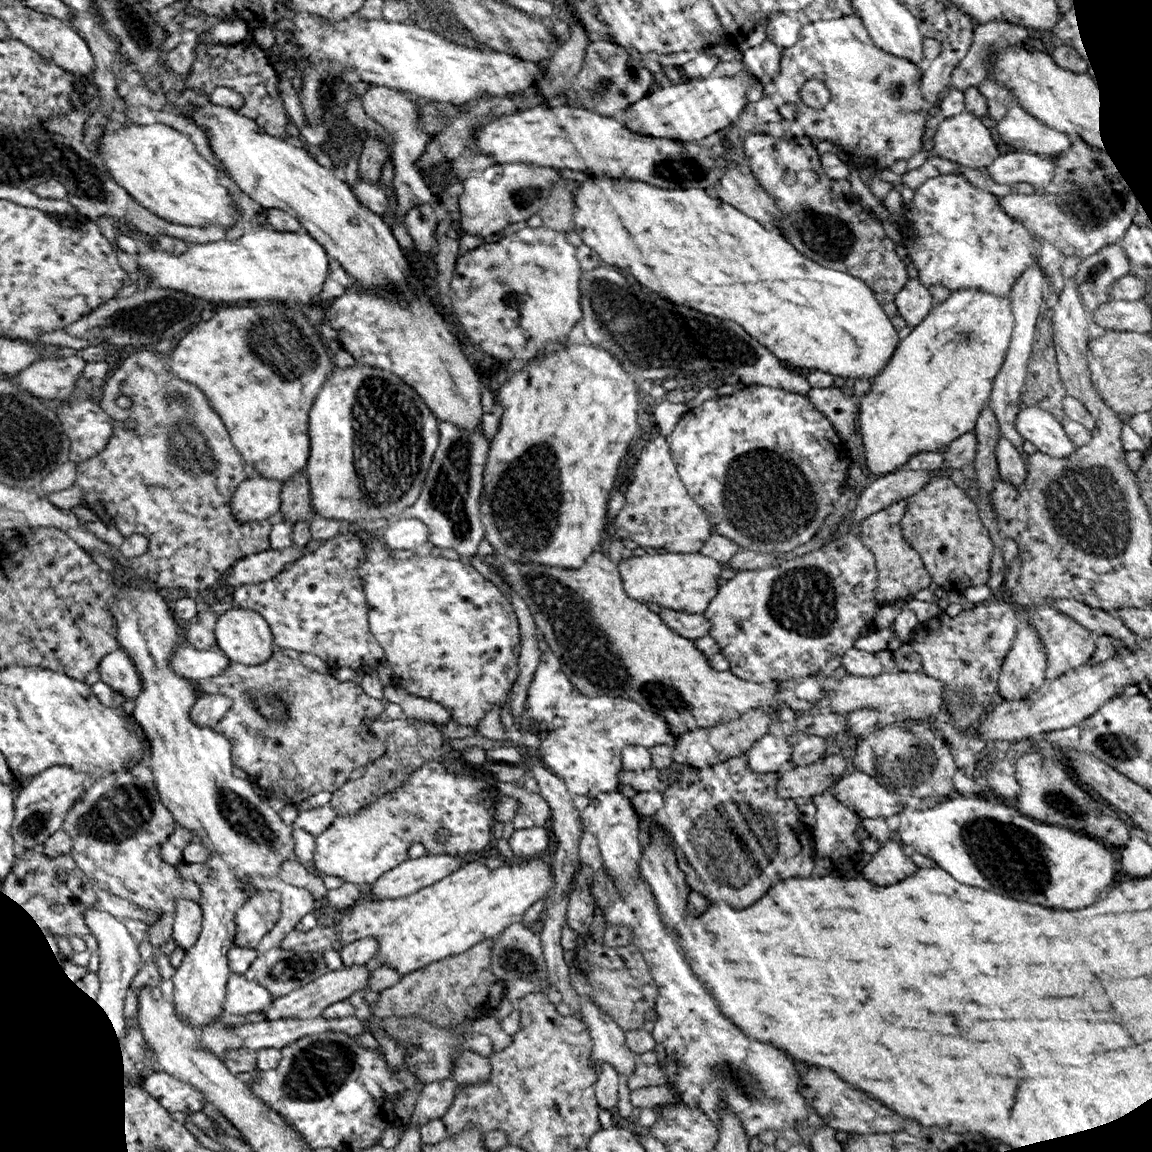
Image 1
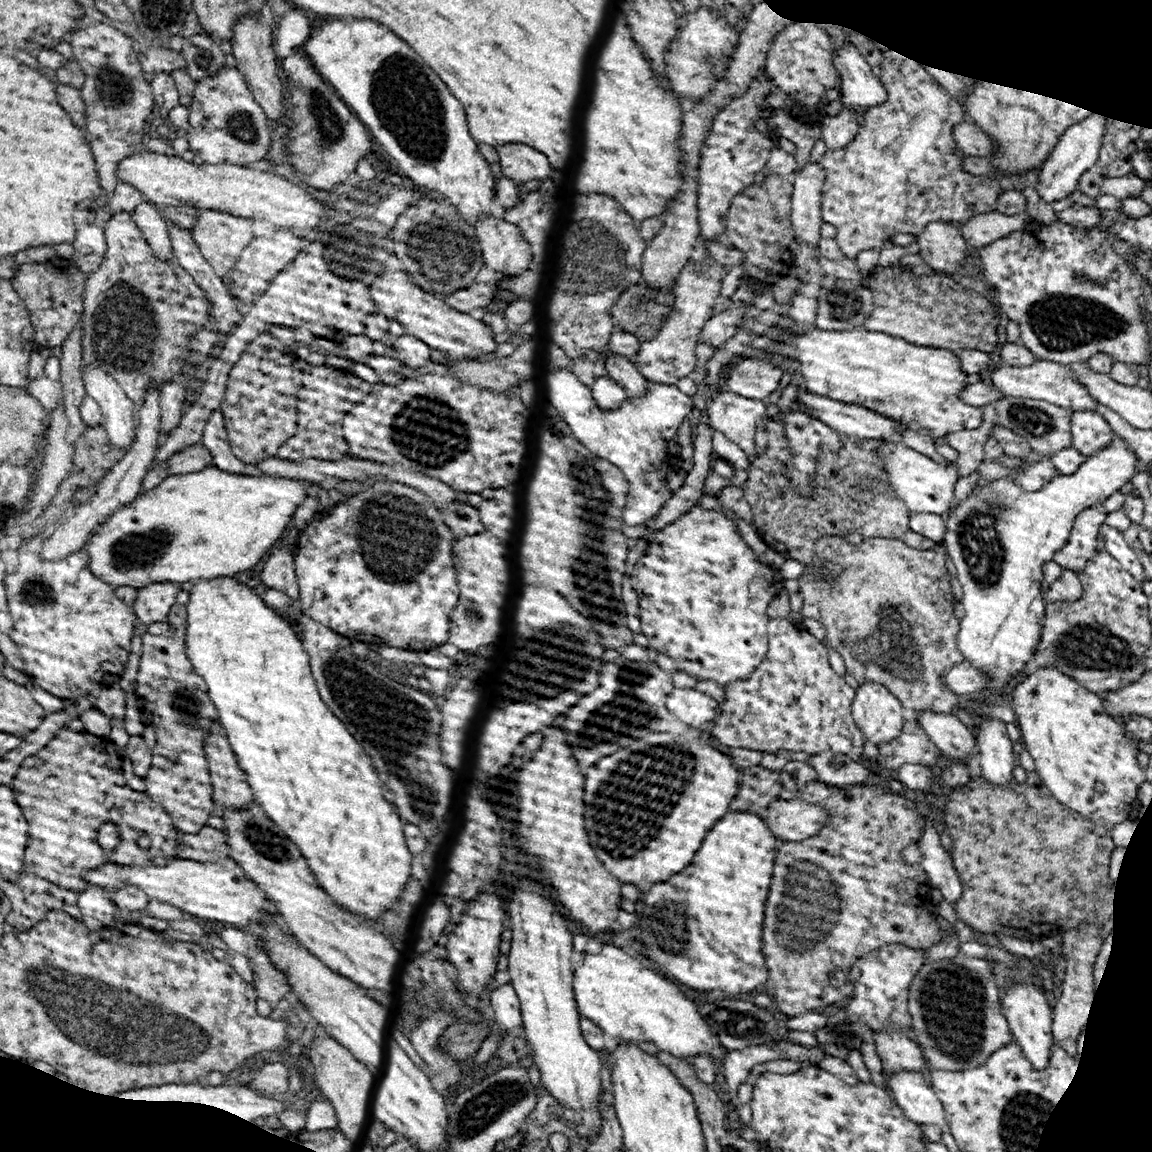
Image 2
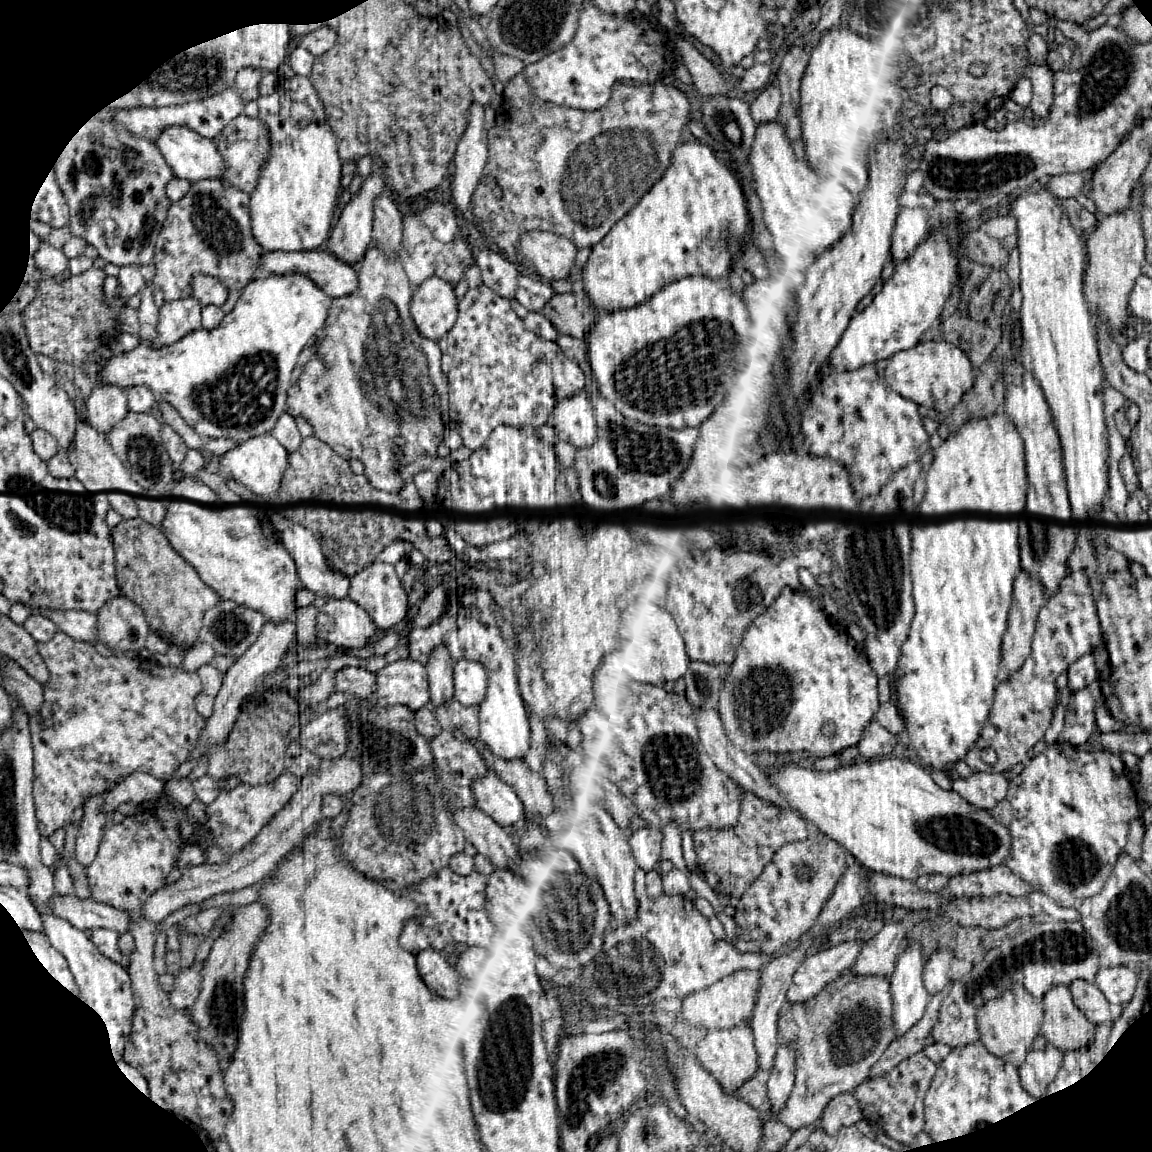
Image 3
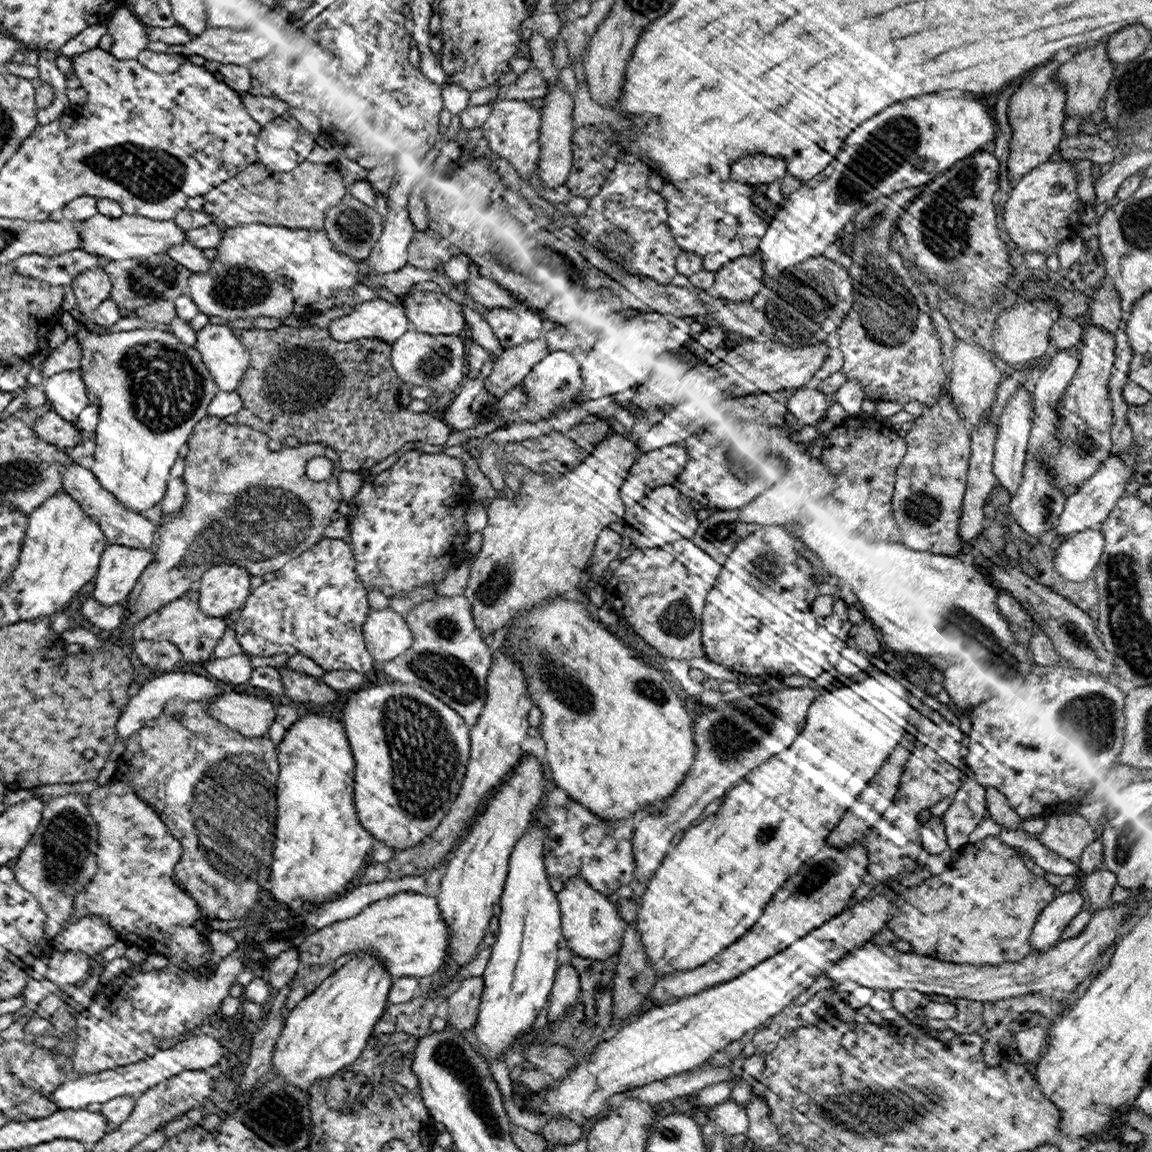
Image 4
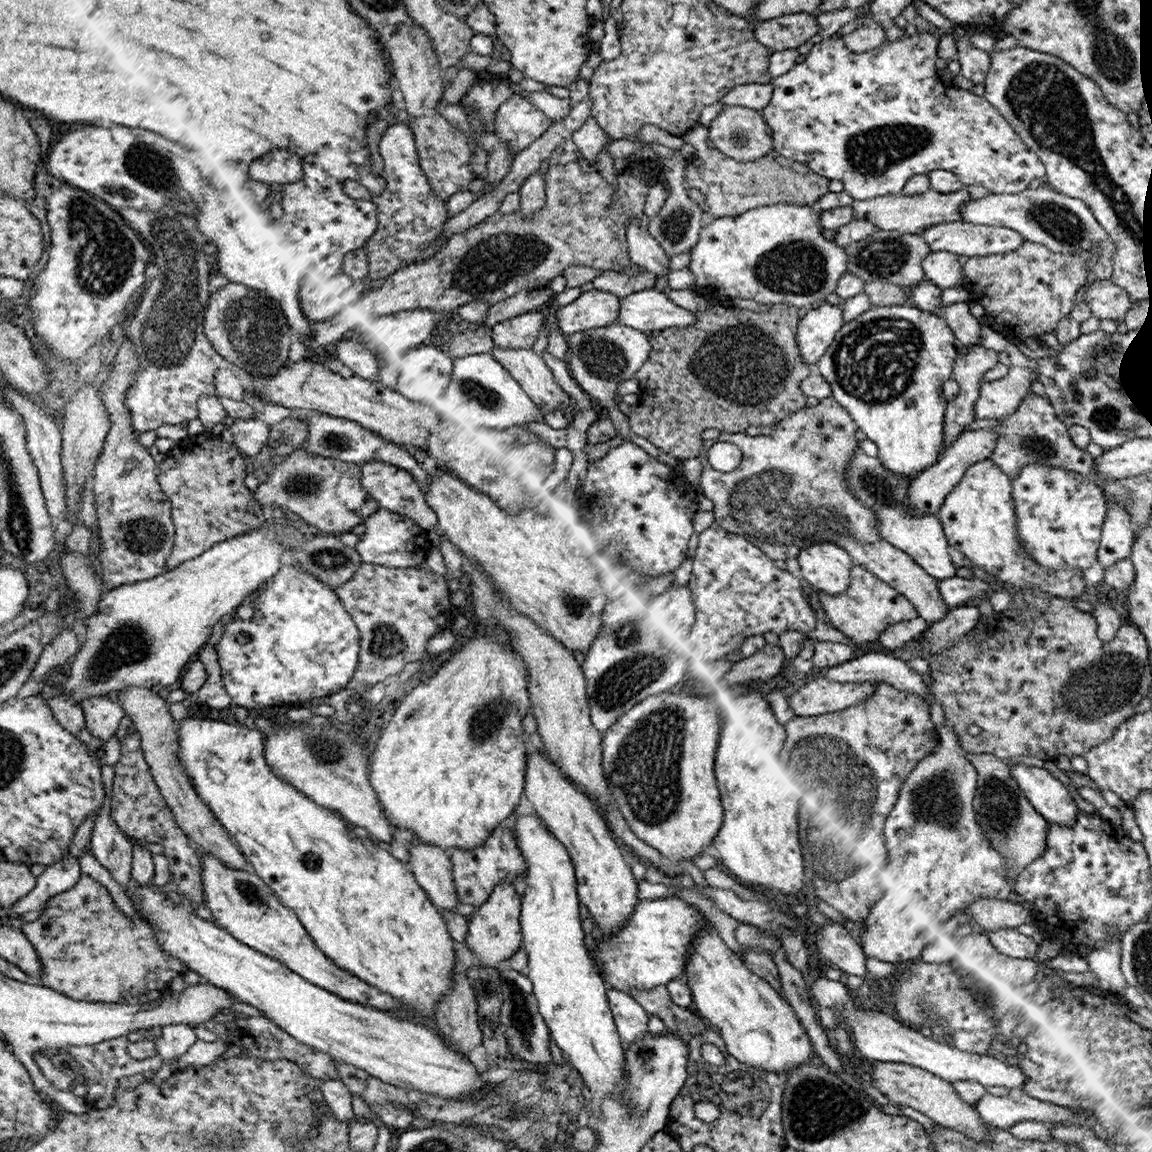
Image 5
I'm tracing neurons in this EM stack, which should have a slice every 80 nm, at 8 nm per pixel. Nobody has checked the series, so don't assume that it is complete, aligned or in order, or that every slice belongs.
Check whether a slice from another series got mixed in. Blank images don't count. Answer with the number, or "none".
none

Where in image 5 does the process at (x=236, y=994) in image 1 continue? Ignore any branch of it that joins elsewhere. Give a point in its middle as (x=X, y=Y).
(x=942, y=268)

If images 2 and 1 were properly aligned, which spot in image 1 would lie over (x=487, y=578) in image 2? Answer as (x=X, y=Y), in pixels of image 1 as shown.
(x=674, y=512)

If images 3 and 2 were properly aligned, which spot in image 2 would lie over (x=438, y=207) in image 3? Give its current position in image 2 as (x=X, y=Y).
(x=931, y=791)

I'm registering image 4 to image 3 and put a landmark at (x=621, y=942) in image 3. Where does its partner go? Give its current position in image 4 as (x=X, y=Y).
(x=861, y=322)

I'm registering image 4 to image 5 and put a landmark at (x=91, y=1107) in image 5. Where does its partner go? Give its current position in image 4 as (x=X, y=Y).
(x=1000, y=1067)

